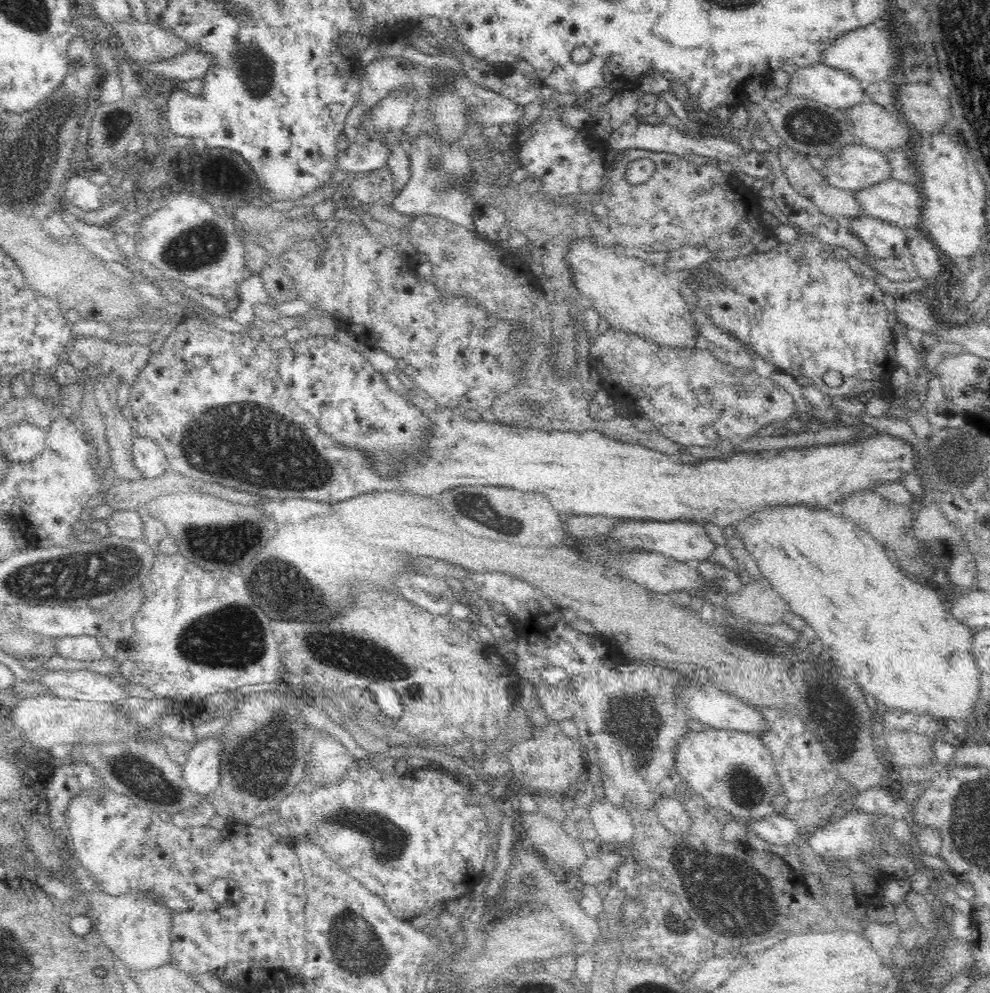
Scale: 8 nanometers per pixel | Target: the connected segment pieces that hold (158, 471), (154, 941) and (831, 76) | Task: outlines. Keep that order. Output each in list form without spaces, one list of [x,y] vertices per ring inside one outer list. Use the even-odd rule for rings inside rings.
[[[134,437],[132,456],[135,467],[142,471],[143,478],[153,479],[162,476],[166,470],[170,471],[164,451],[148,437]]]
[[[100,890],[85,895],[92,907],[91,913],[94,915],[95,932],[102,936],[102,940],[106,942],[106,946],[114,952],[114,956],[118,956],[116,960],[119,965],[123,965],[122,971],[129,970],[150,970],[152,968],[160,968],[164,964],[171,962],[171,944],[172,944],[172,923],[169,908],[161,900],[150,898],[149,894],[120,894],[120,896],[110,896]]]
[[[824,63],[792,69],[786,92],[843,110],[869,102],[856,77]]]

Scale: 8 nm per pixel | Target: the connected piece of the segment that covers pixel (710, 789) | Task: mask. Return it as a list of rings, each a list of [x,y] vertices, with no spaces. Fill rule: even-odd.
[[[712,727],[701,732],[688,732],[676,744],[676,771],[682,775],[684,781],[690,784],[694,792],[704,797],[708,805],[722,808],[724,814],[735,819],[742,818],[741,821],[762,820],[769,815],[782,815],[797,811],[784,793],[782,782],[776,773],[772,753],[768,751],[768,747],[764,745],[760,736],[749,732],[720,730]]]

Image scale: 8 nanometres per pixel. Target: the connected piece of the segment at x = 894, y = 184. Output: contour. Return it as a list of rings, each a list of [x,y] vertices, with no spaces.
[[[889,179],[855,192],[865,216],[876,217],[906,228],[920,223],[923,195],[915,185]]]

